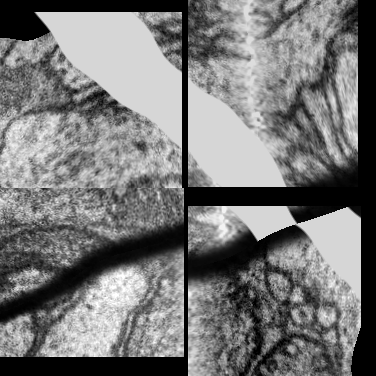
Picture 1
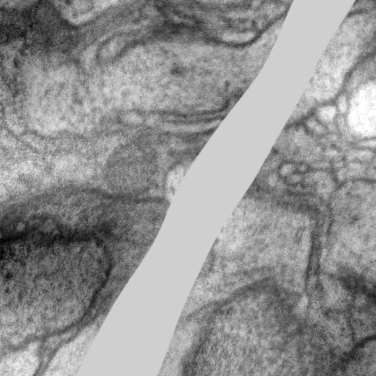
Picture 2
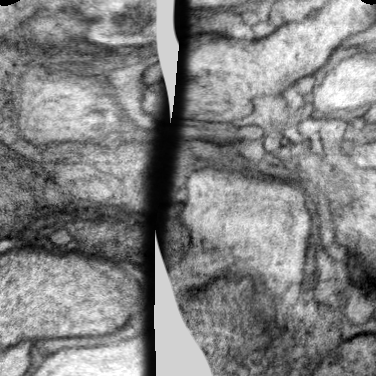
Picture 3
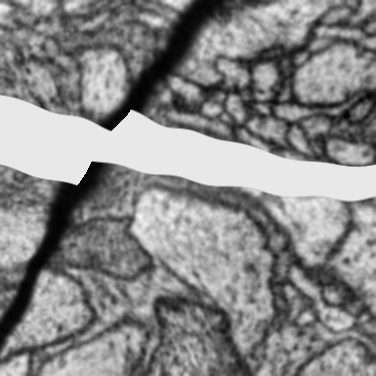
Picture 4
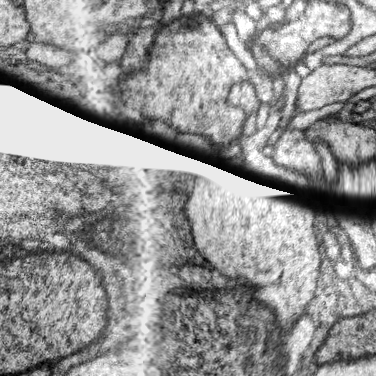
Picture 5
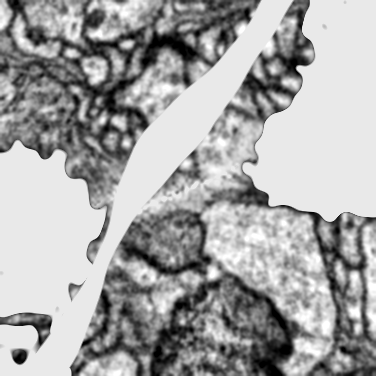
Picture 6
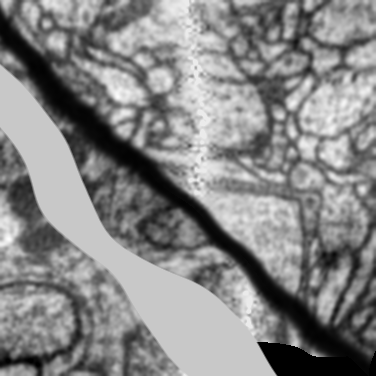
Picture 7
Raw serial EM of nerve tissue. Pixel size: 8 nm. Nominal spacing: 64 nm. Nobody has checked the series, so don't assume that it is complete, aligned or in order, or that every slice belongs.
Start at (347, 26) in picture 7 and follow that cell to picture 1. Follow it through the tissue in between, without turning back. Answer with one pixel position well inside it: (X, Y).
(50, 160)

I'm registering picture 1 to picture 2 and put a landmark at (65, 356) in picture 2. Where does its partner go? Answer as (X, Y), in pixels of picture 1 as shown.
(58, 334)

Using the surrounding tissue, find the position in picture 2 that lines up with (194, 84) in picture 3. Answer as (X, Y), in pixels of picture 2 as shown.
(182, 77)

